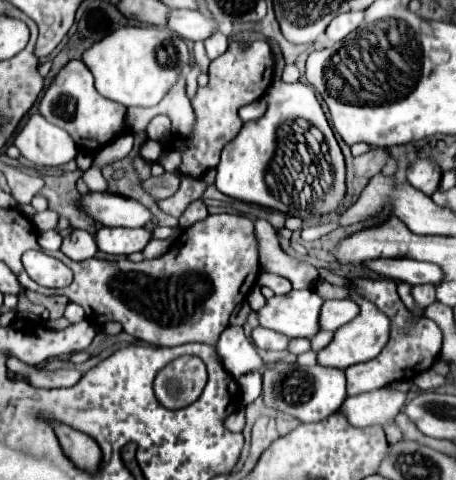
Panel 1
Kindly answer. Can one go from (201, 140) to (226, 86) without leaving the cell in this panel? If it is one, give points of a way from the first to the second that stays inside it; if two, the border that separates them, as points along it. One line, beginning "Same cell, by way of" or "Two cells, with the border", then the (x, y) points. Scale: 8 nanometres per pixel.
Same cell, by way of (214, 113)

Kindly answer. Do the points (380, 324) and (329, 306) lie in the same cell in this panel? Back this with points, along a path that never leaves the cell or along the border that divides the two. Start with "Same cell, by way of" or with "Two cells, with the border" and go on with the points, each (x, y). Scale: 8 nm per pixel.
Two cells, with the border (334, 333), (337, 330), (339, 330), (339, 328), (345, 326), (345, 324), (351, 323), (351, 320), (354, 320), (359, 315), (359, 305), (350, 299)

